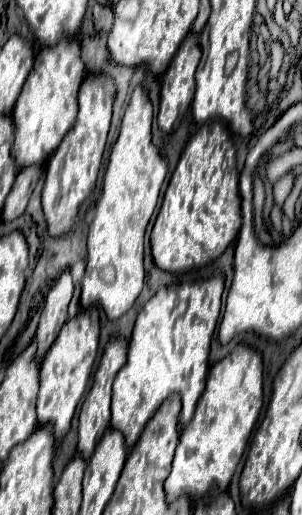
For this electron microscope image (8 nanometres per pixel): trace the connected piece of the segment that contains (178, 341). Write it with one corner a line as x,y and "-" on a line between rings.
216,272
212,278
208,278
204,282
160,288
140,310
132,338
130,338
130,346
128,346
128,360
126,360
124,368
118,372
118,376
114,380
114,392
112,392
112,422
110,422
110,426
124,434
128,448
132,448
136,444
146,422
154,416
154,412
160,408
160,404
172,392
178,392
182,398
180,424
186,426
192,420
196,402
198,402
200,394
204,392
204,384
206,384
210,340
212,340
214,328
216,328
216,322
220,316
220,308
222,308
222,290
224,290
224,278
220,272

